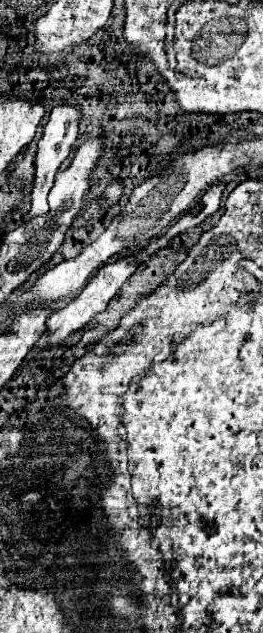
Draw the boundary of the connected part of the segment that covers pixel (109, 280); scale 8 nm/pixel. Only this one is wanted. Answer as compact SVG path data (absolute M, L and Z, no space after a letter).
M130 255L130 257L124 257L124 259L118 259L118 261L112 261L112 263L106 263L104 267L100 267L100 271L96 271L96 275L86 283L86 287L82 289L82 293L72 299L64 309L58 309L46 323L48 323L48 331L42 339L42 343L48 343L48 345L54 345L66 337L70 337L74 331L82 329L96 313L104 311L108 307L108 301L116 295L116 291L124 285L124 281L136 271L138 267L138 259L136 255Z

